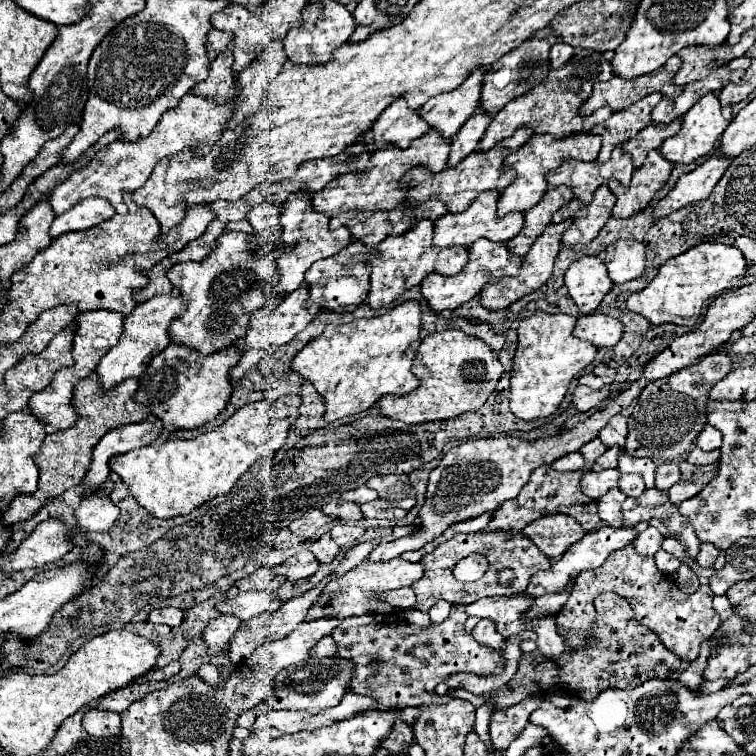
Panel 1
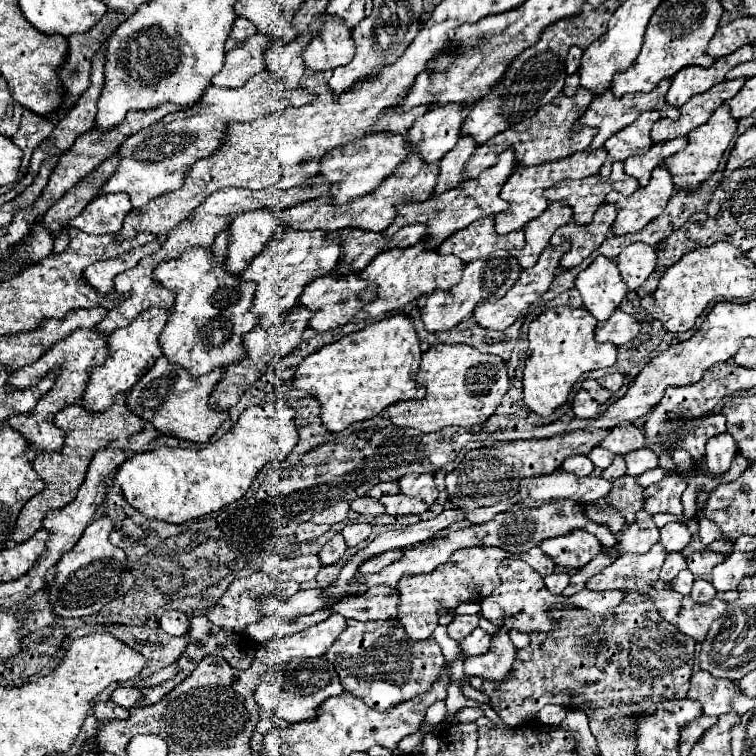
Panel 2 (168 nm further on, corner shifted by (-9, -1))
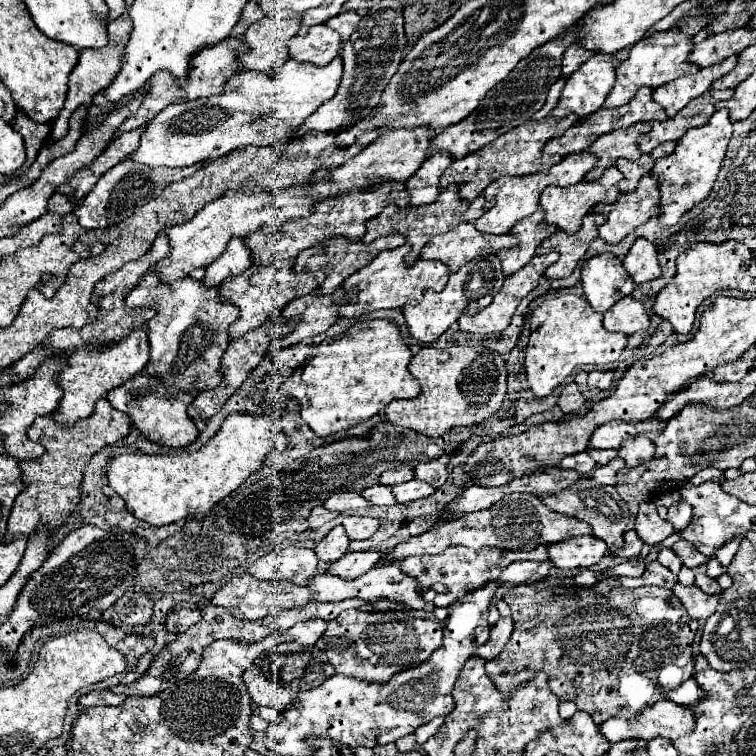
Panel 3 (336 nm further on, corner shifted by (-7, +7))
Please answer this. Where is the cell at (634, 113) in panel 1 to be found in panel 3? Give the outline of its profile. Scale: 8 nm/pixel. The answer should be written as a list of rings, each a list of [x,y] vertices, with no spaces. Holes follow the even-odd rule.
[[[639,122],[639,126],[629,126],[627,130],[619,130],[615,134],[605,134],[599,140],[595,140],[587,148],[587,152],[597,158],[597,164],[585,176],[585,180],[599,178],[603,174],[603,170],[613,166],[619,158],[637,160],[641,156],[639,148],[637,148],[637,138],[641,134],[647,134],[649,130],[651,130],[651,126],[647,126],[647,122]]]

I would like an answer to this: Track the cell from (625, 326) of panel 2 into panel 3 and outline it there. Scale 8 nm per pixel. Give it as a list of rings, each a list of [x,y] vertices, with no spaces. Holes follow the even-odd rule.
[[[627,296],[627,298],[619,300],[603,316],[605,316],[603,326],[609,332],[623,332],[623,334],[631,336],[639,330],[649,328],[649,316],[647,316],[643,304],[639,300],[635,300],[633,296]]]

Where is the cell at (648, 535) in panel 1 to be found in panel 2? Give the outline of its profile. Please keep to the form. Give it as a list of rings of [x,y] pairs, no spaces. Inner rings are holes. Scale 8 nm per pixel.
[[[671,522],[661,528],[661,546],[667,552],[681,552],[691,540],[691,534],[683,522]]]

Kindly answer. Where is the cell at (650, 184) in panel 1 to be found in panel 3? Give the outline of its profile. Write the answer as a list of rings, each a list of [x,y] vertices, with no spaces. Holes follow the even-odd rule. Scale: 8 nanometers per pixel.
[[[653,174],[639,180],[631,194],[619,196],[615,204],[593,206],[591,212],[605,214],[607,220],[599,226],[599,238],[607,244],[619,244],[629,232],[645,224],[651,216],[659,212],[659,182]]]

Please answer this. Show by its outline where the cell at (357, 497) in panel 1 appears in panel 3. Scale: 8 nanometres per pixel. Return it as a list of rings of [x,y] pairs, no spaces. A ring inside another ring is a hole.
[[[399,466],[399,468],[393,468],[389,472],[383,472],[379,482],[385,484],[385,486],[395,486],[395,484],[403,484],[403,482],[409,482],[413,480],[413,466]]]

